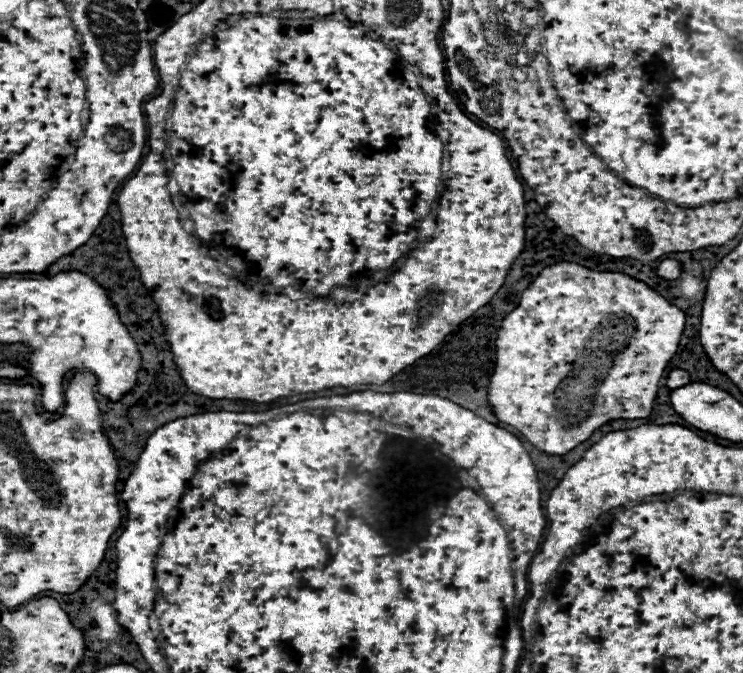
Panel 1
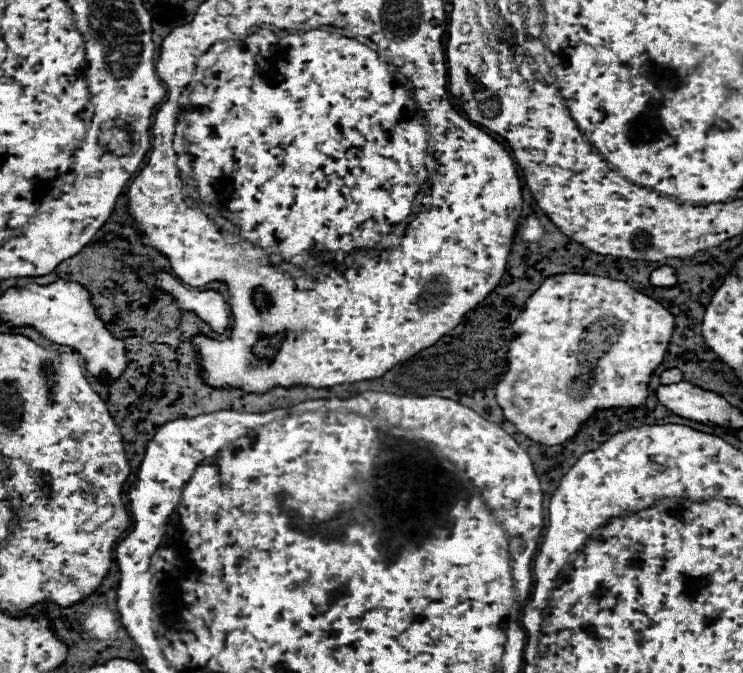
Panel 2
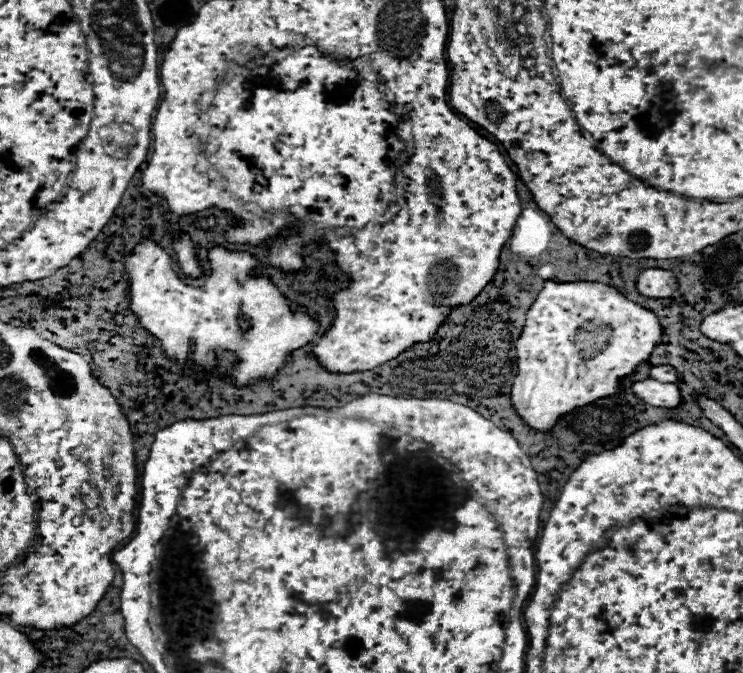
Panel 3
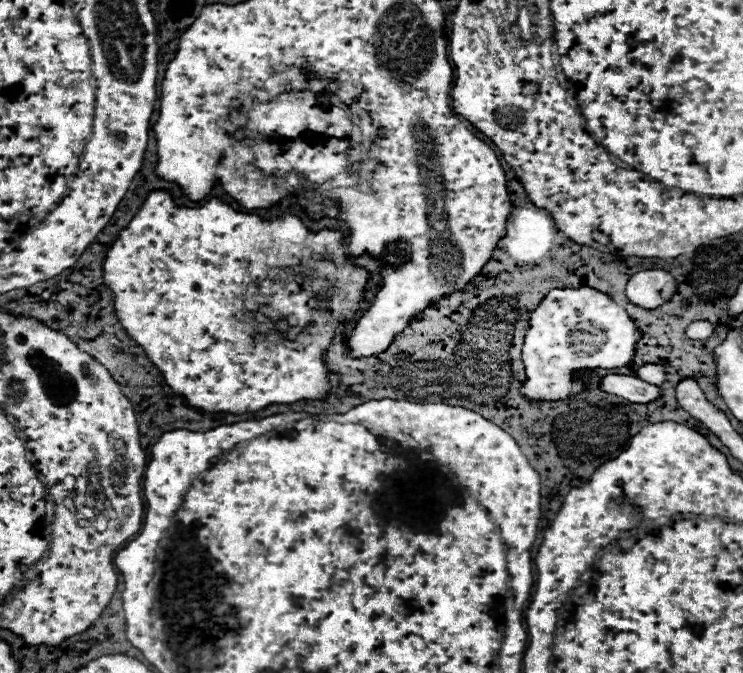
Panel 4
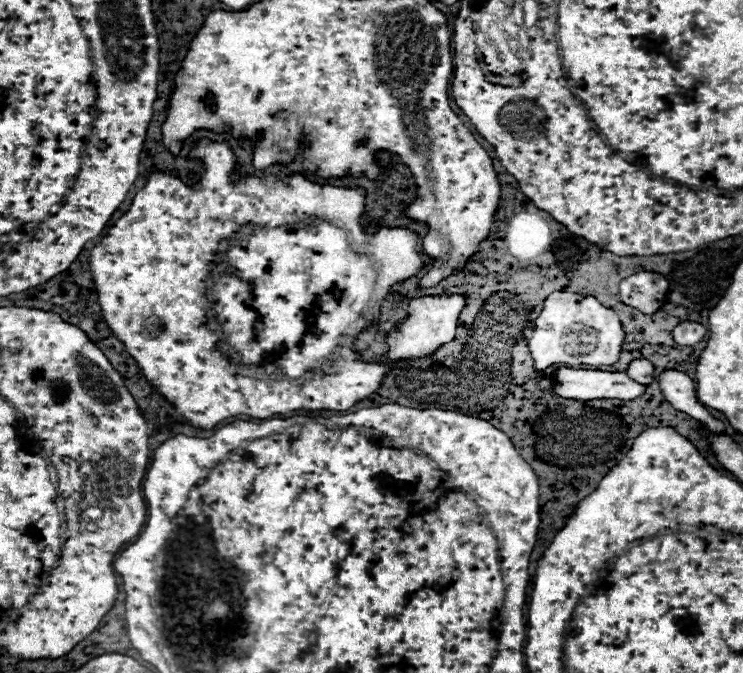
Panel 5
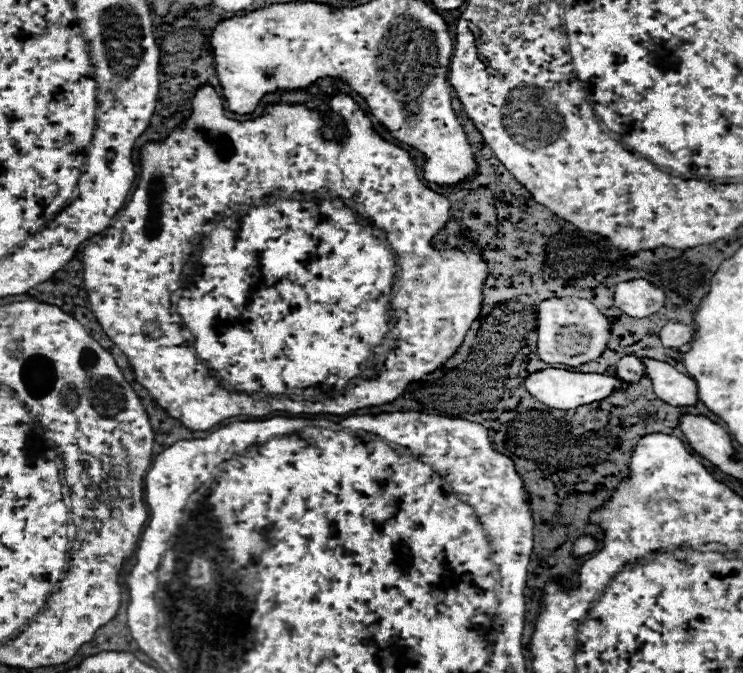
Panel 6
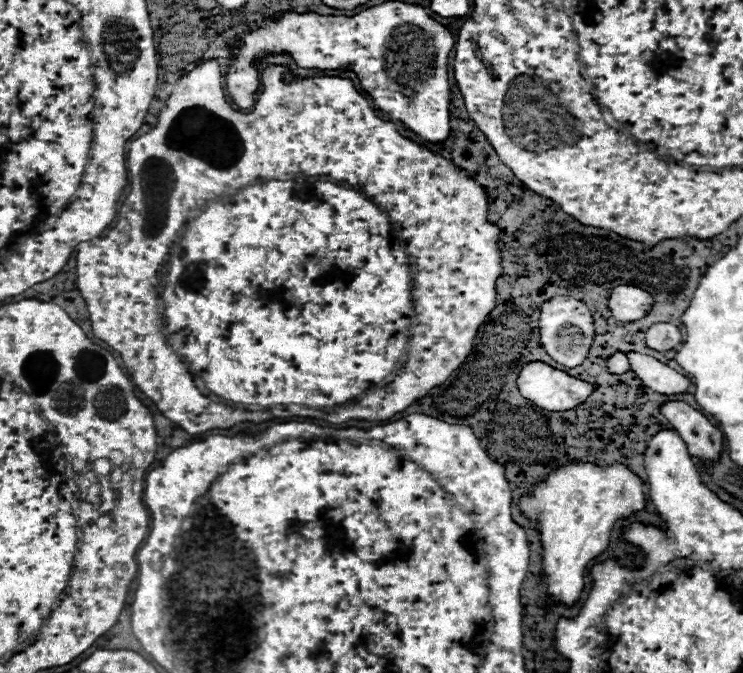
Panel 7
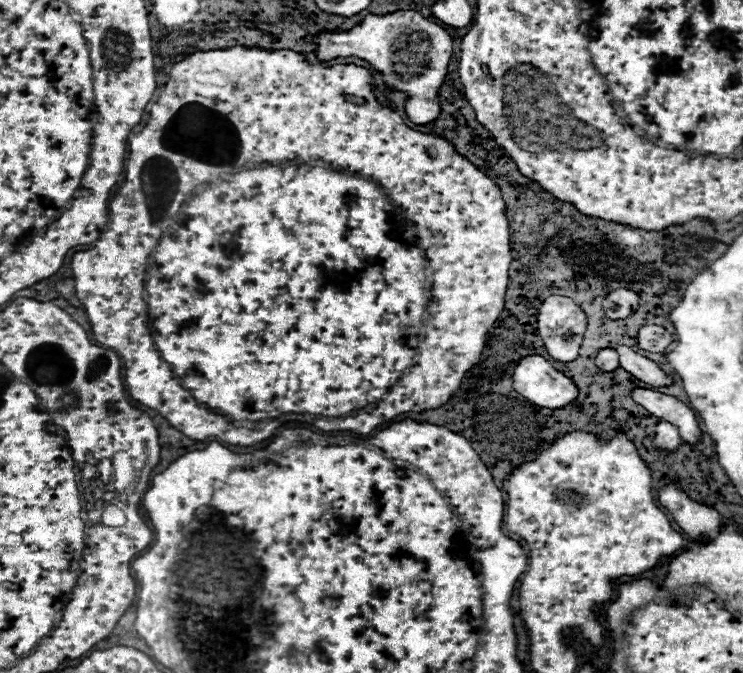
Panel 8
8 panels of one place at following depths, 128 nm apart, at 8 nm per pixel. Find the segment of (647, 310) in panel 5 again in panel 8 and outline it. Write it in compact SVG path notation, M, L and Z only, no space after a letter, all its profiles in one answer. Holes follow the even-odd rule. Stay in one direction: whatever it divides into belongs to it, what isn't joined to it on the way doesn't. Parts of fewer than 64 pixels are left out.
M618 288L614 292L610 292L604 302L602 302L602 310L608 318L612 320L622 320L630 314L634 314L638 308L638 294L626 288Z

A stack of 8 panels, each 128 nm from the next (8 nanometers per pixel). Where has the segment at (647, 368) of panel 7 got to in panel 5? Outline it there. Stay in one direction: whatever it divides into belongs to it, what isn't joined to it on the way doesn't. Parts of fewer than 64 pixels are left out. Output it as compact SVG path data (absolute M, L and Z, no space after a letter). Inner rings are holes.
M662 370L658 376L658 382L660 382L660 390L662 390L664 398L668 398L668 402L672 402L672 406L676 406L676 410L686 412L688 416L700 420L712 432L724 432L724 424L720 420L714 420L708 414L708 410L704 408L704 404L698 400L696 384L690 376L682 374L678 370Z

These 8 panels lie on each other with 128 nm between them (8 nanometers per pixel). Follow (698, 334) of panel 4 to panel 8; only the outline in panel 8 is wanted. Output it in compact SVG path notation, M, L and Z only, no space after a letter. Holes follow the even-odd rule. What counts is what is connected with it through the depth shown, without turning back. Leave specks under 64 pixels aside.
M644 326L638 330L636 336L638 348L648 352L664 352L672 344L672 340L674 340L672 332L668 332L662 326Z

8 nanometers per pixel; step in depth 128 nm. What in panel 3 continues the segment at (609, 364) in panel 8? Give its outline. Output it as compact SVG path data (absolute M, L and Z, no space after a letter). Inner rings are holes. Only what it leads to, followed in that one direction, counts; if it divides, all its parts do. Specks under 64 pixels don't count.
M654 366L650 368L650 378L658 382L676 382L676 370L672 366Z

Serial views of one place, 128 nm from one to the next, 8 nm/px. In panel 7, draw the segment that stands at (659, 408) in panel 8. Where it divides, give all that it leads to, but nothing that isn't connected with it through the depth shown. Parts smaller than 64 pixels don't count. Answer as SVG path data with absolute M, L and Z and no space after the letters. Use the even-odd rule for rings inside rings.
M670 400L660 406L660 414L668 418L672 428L686 442L688 452L698 458L716 460L722 452L722 432L698 410L680 400Z

